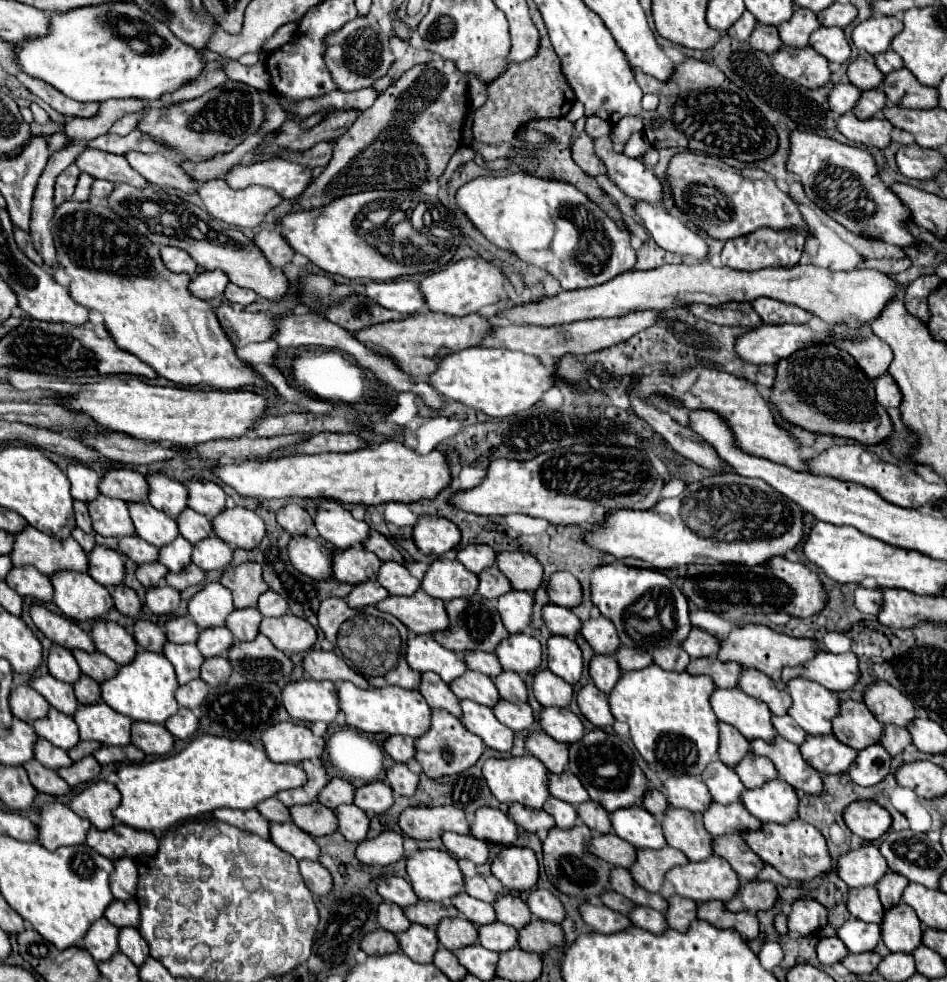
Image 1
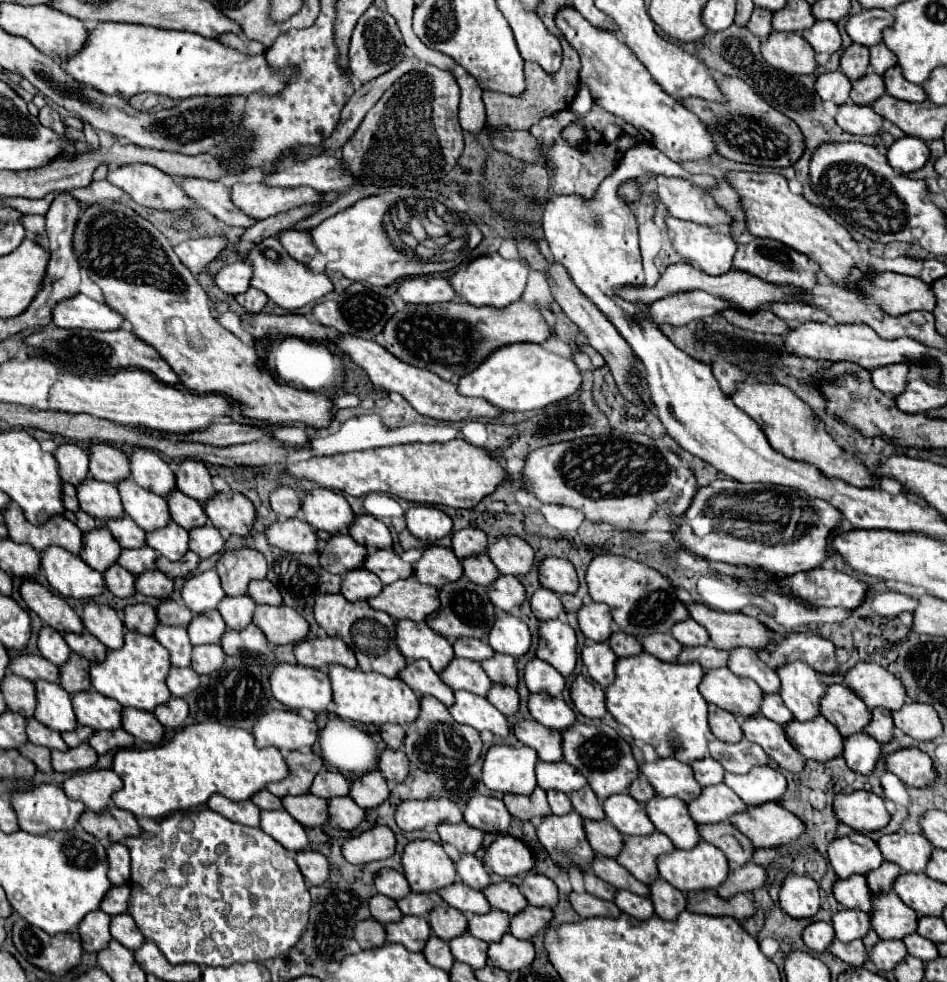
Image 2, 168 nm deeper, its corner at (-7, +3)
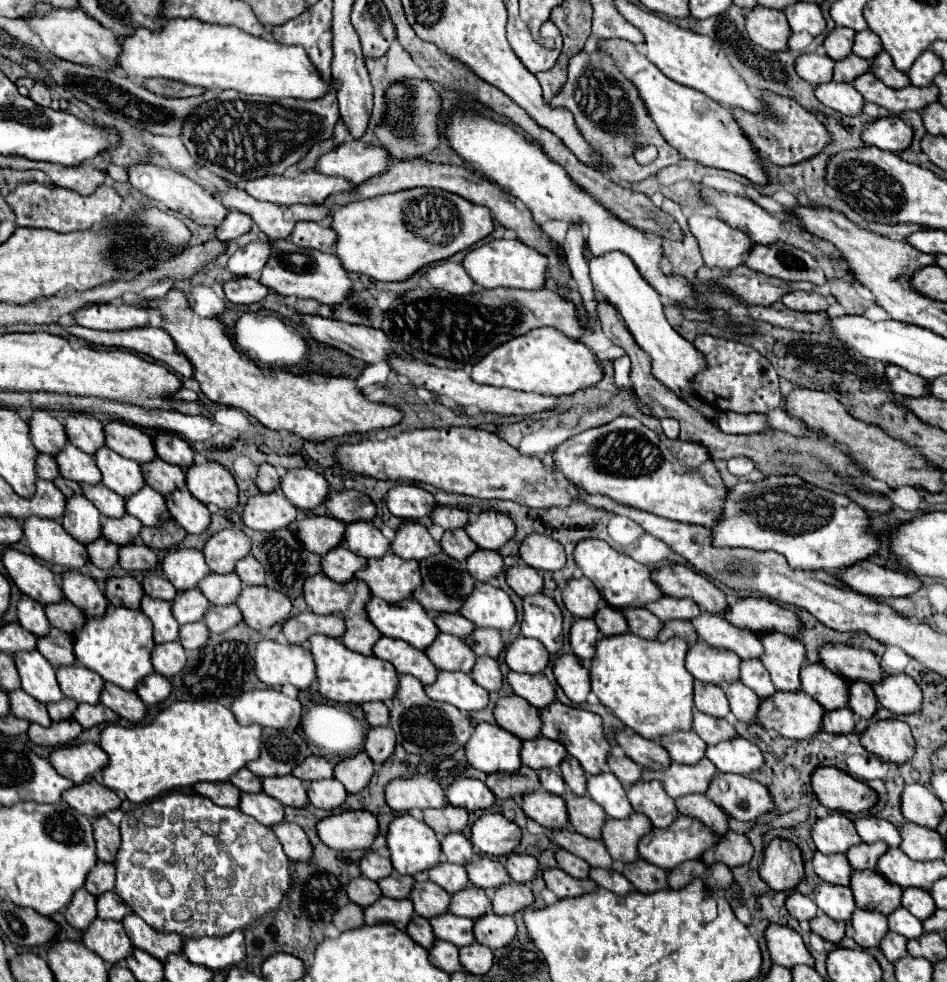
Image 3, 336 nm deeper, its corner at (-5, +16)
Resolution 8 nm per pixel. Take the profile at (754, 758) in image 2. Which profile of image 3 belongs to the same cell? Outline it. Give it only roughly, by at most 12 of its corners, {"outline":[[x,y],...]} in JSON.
{"outline":[[695,708],[693,730],[707,744],[737,736],[725,718],[713,718]]}

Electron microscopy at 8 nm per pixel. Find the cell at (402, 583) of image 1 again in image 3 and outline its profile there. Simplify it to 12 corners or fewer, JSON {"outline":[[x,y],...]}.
{"outline":[[371,522],[345,524],[343,546],[381,558],[391,542]]}

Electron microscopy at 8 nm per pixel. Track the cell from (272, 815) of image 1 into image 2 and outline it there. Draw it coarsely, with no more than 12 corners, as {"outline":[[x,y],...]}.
{"outline":[[267,789],[251,797],[259,809],[283,809],[283,801]]}

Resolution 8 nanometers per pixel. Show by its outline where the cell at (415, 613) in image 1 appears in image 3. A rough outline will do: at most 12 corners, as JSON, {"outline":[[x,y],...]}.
{"outline":[[395,554],[355,572],[391,604],[421,584],[419,564]]}

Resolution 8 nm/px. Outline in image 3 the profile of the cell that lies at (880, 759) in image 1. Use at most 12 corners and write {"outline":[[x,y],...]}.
{"outline":[[849,708],[823,714],[823,730],[847,734],[855,726]]}

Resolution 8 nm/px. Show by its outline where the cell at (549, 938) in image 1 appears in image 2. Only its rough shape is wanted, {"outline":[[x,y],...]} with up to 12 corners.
{"outline":[[529,905],[511,919],[517,939],[533,939],[553,919],[551,909]]}

